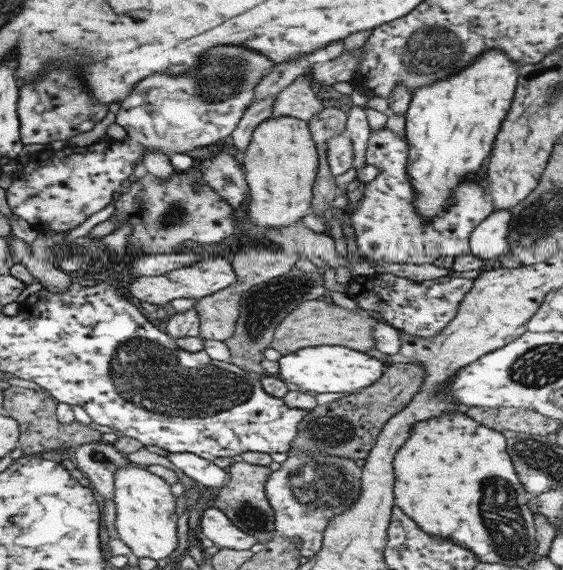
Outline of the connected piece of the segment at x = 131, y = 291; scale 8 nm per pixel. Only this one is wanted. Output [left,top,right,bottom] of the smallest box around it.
[124,258,235,308]

